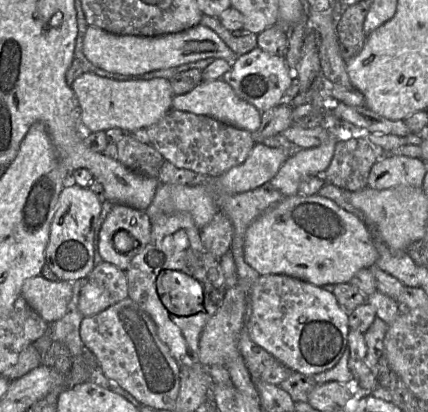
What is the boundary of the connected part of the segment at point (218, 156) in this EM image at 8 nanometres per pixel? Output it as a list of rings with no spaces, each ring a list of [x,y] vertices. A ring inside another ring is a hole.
[[[172,108],[165,116],[146,128],[150,144],[179,168],[217,178],[242,164],[255,146],[252,133],[224,124],[214,118]]]

